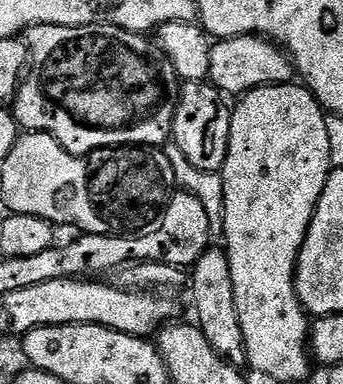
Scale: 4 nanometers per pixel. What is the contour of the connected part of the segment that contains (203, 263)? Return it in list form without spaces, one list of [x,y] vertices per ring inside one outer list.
[[[211,246],[197,259],[191,268],[191,288],[193,284],[193,304],[197,307],[196,323],[203,330],[207,342],[225,360],[241,366],[246,363],[247,349],[241,329],[241,310],[235,306],[235,286],[233,285],[233,261],[228,252]]]

